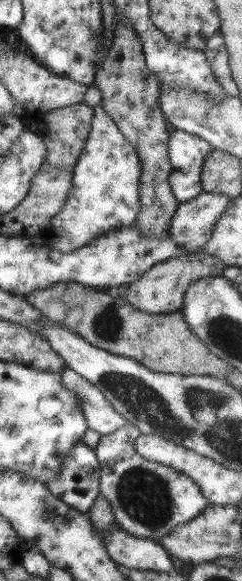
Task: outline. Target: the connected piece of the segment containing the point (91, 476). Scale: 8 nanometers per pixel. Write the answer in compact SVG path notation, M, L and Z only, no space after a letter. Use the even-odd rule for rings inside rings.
M77 442L60 460L63 462L60 470L54 478L44 482L44 488L50 491L54 498L64 502L66 506L87 515L94 498L99 496L100 469L95 451L85 444Z

